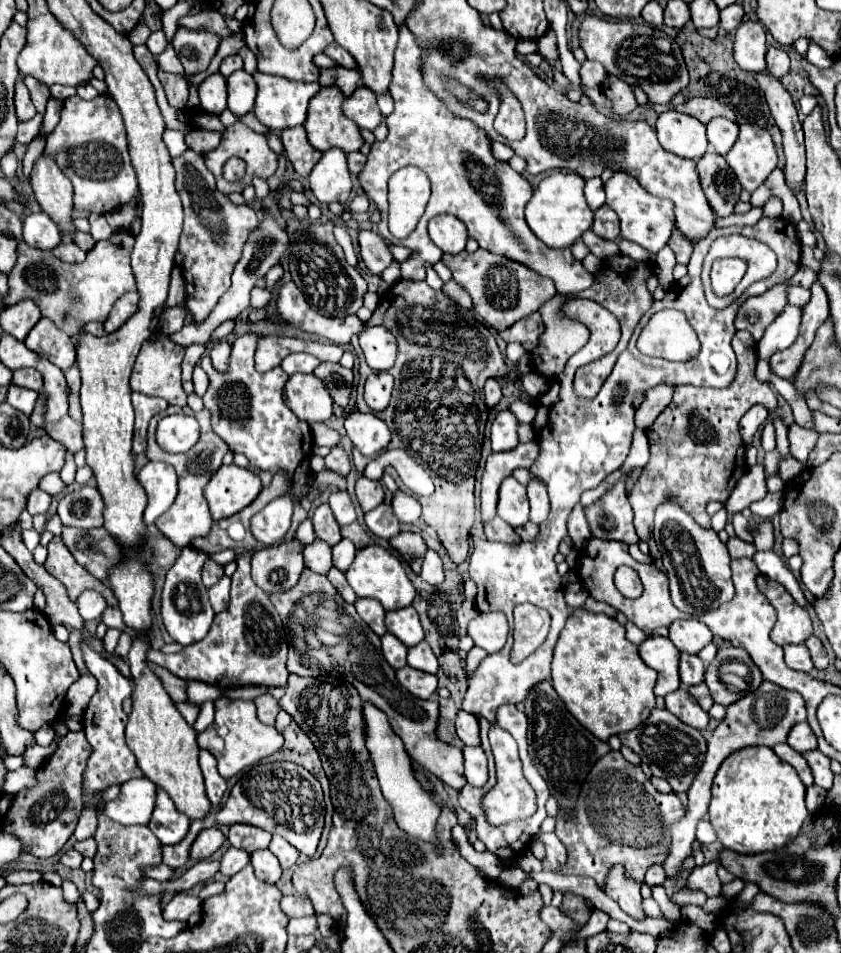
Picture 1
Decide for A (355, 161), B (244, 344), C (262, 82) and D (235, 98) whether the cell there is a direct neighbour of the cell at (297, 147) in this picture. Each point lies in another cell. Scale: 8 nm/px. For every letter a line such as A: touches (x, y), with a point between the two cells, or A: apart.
A: apart
B: apart
C: touches (291, 127)
D: apart

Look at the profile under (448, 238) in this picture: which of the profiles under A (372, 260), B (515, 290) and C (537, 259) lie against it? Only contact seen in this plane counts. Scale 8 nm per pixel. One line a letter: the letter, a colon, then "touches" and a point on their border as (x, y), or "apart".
A: apart
B: touches (454, 254)
C: touches (451, 215)

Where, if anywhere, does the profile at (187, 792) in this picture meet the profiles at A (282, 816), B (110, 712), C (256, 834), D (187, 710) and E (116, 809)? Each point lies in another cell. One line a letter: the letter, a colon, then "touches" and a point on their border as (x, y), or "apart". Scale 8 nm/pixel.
A: touches (202, 818)
B: touches (130, 749)
C: apart
D: touches (181, 715)
E: touches (151, 780)

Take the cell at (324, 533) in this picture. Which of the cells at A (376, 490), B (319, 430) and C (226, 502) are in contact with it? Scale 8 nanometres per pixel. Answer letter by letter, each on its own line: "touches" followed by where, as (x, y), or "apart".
A: apart
B: apart
C: apart

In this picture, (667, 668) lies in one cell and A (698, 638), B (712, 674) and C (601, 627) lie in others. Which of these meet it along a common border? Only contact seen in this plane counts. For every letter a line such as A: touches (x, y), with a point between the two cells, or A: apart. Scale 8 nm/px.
A: touches (674, 645)
B: apart
C: touches (647, 664)

